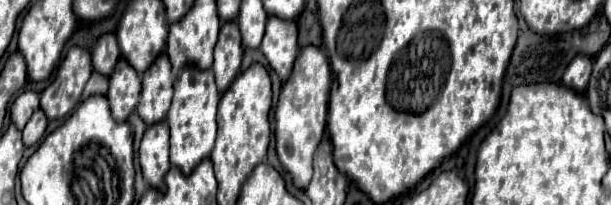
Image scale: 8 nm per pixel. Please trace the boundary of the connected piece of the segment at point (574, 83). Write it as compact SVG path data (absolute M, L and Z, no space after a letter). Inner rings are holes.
M575 55L563 73L563 85L567 85L569 89L575 89L577 93L583 93L591 75L591 63L593 63L591 57Z

